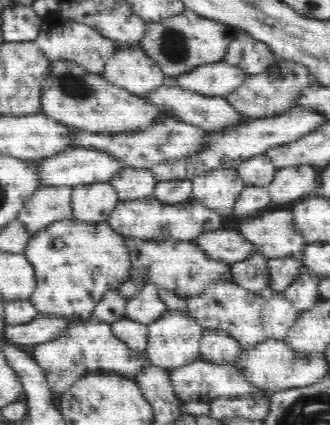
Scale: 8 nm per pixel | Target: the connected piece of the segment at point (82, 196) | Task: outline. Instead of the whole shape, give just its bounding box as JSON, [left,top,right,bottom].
[72,182,118,223]

